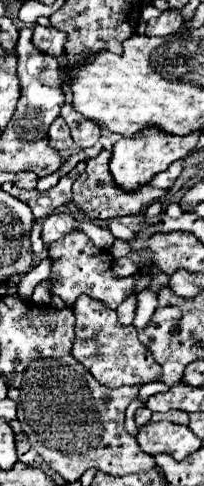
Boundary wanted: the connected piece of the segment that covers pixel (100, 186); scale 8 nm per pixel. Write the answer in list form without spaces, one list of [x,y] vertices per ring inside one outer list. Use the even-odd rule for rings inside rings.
[[[104,150],[100,152],[98,158],[88,160],[86,170],[78,176],[78,180],[72,186],[72,202],[88,216],[88,218],[100,218],[100,220],[112,220],[112,218],[120,218],[120,216],[130,216],[130,214],[140,214],[140,210],[144,210],[146,206],[150,206],[152,202],[160,200],[166,190],[154,188],[154,186],[142,186],[142,190],[138,190],[138,194],[122,194],[122,190],[118,190],[118,186],[114,186],[112,178],[110,178],[110,170],[108,170],[108,162],[110,162],[110,154]]]

